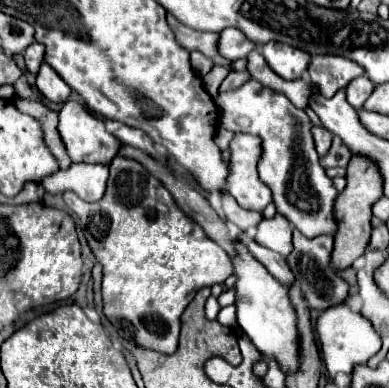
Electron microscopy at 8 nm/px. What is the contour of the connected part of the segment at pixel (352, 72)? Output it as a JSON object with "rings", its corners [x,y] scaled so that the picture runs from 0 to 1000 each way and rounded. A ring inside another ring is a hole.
{"rings":[[[838,142],[838,147],[802,147],[787,188],[797,198],[797,214],[833,250],[853,250],[864,245],[864,235],[884,229],[905,204],[931,193],[936,178],[900,152]]]}

